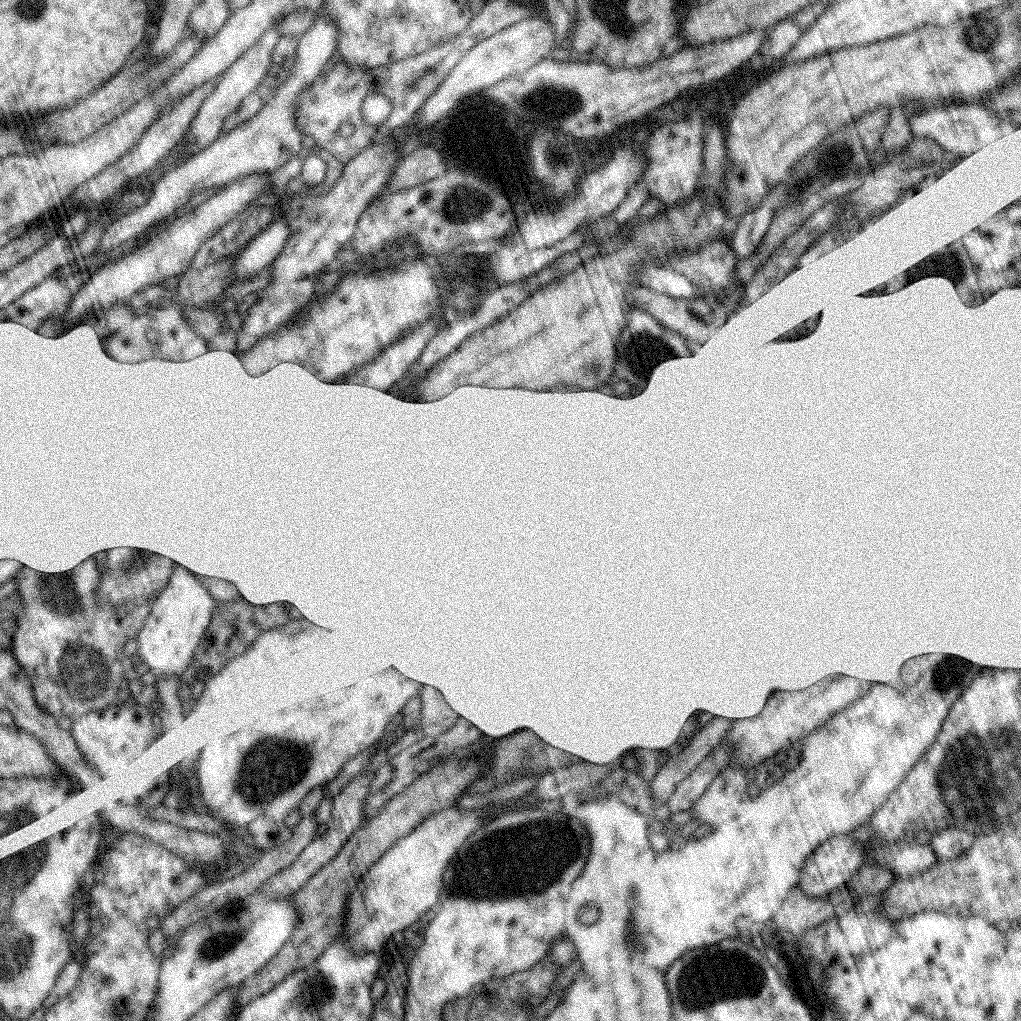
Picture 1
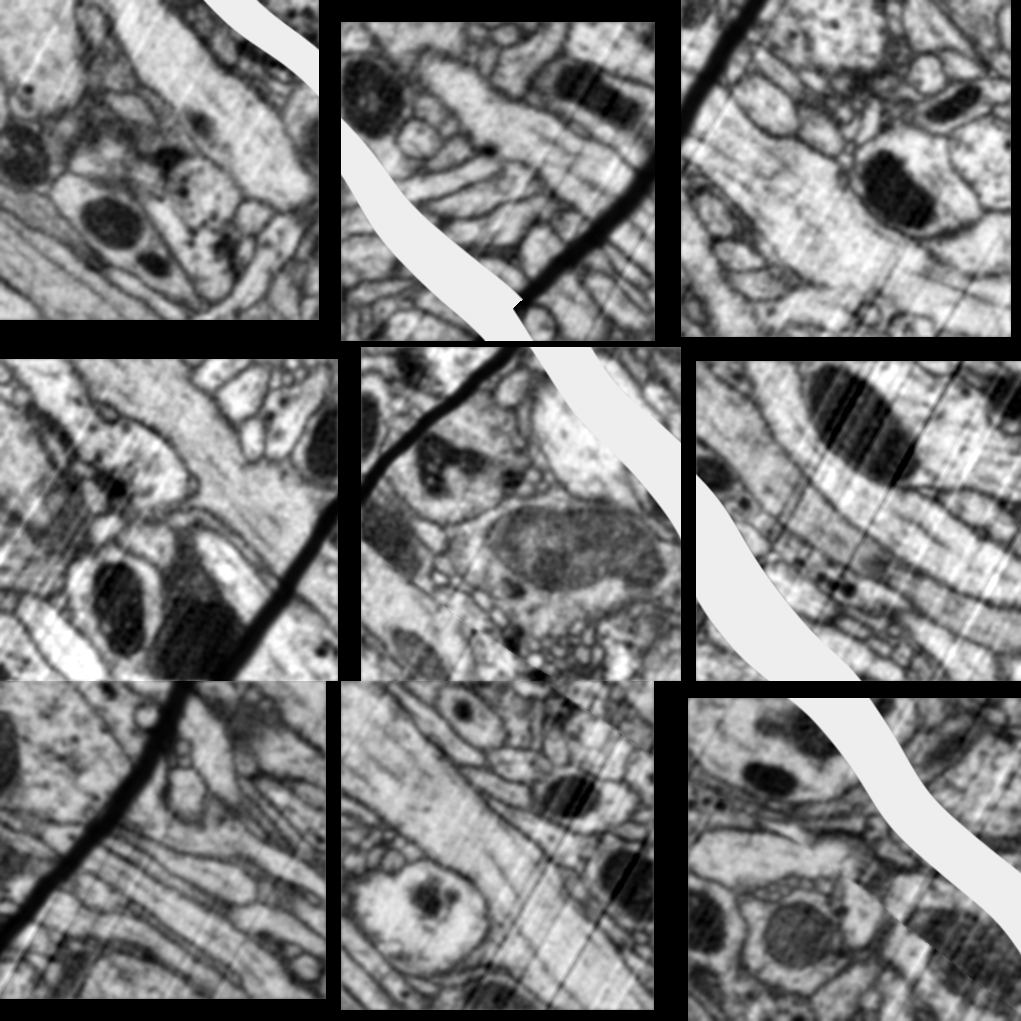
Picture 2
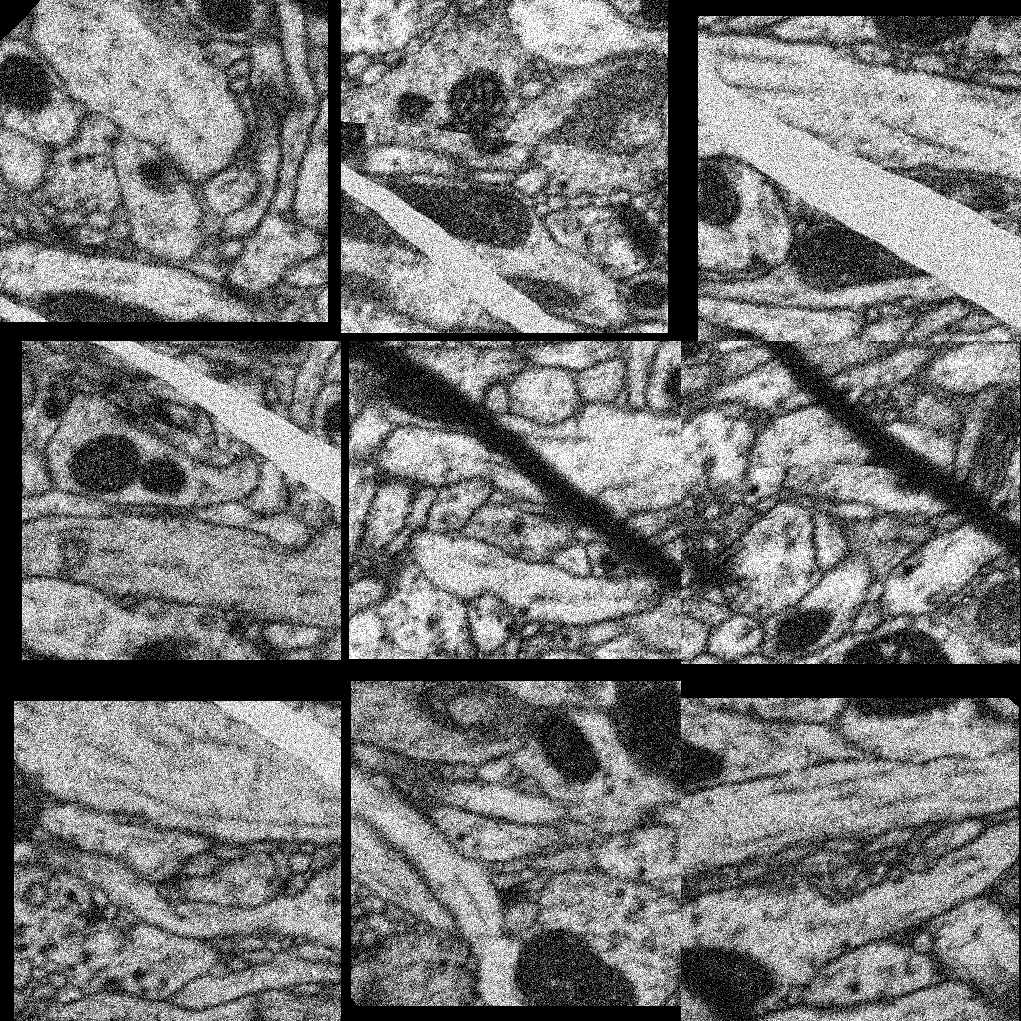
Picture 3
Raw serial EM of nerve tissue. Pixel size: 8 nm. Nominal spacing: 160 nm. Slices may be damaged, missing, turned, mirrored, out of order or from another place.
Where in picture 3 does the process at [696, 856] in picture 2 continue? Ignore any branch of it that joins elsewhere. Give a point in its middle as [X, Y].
[935, 571]

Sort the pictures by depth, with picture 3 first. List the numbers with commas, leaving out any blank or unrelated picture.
3, 2, 1

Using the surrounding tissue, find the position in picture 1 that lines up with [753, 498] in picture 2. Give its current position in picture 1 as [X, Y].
[477, 744]

